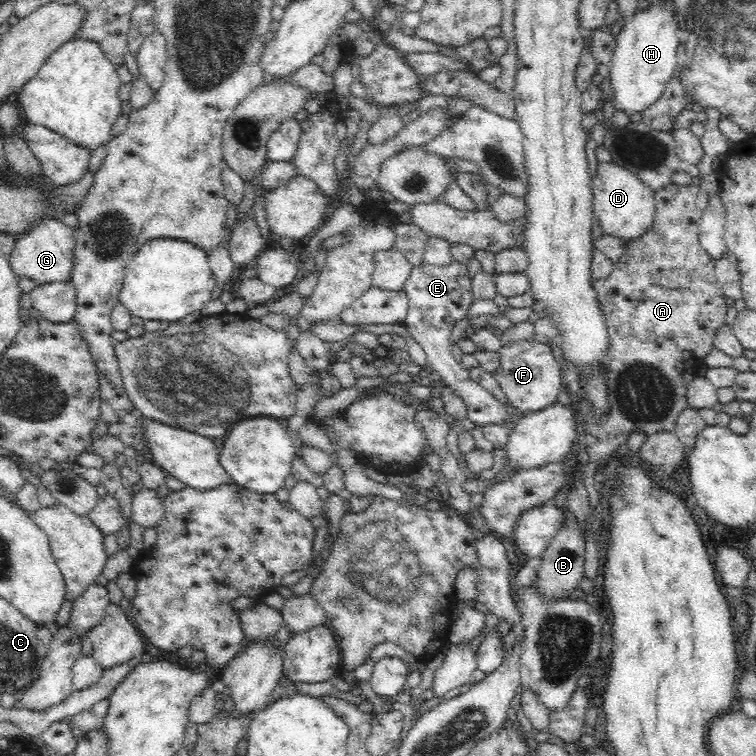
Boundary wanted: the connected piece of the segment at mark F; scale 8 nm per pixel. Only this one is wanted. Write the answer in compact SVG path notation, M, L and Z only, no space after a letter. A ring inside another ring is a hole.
M535 339L510 342L499 351L500 366L495 370L495 379L498 381L505 400L516 410L526 414L544 410L556 400L561 389L560 369L552 356L547 344Z

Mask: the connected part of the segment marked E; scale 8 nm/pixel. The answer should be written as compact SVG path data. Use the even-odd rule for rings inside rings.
M453 260L448 266L427 265L424 262L421 266L413 267L403 289L409 299L409 307L407 316L401 323L428 355L428 368L435 370L444 379L445 386L462 400L466 408L466 419L481 428L488 424L501 425L509 417L502 402L472 380L467 369L456 363L453 356L451 334L456 322L463 320L466 310L472 304L470 286L472 282L467 275L466 265L462 262Z

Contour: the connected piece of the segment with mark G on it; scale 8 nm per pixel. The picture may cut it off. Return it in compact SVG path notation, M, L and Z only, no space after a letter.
M42 218L36 224L32 224L28 232L18 236L10 262L12 272L17 278L27 276L43 285L50 282L71 281L72 257L74 257L72 229L59 219Z

